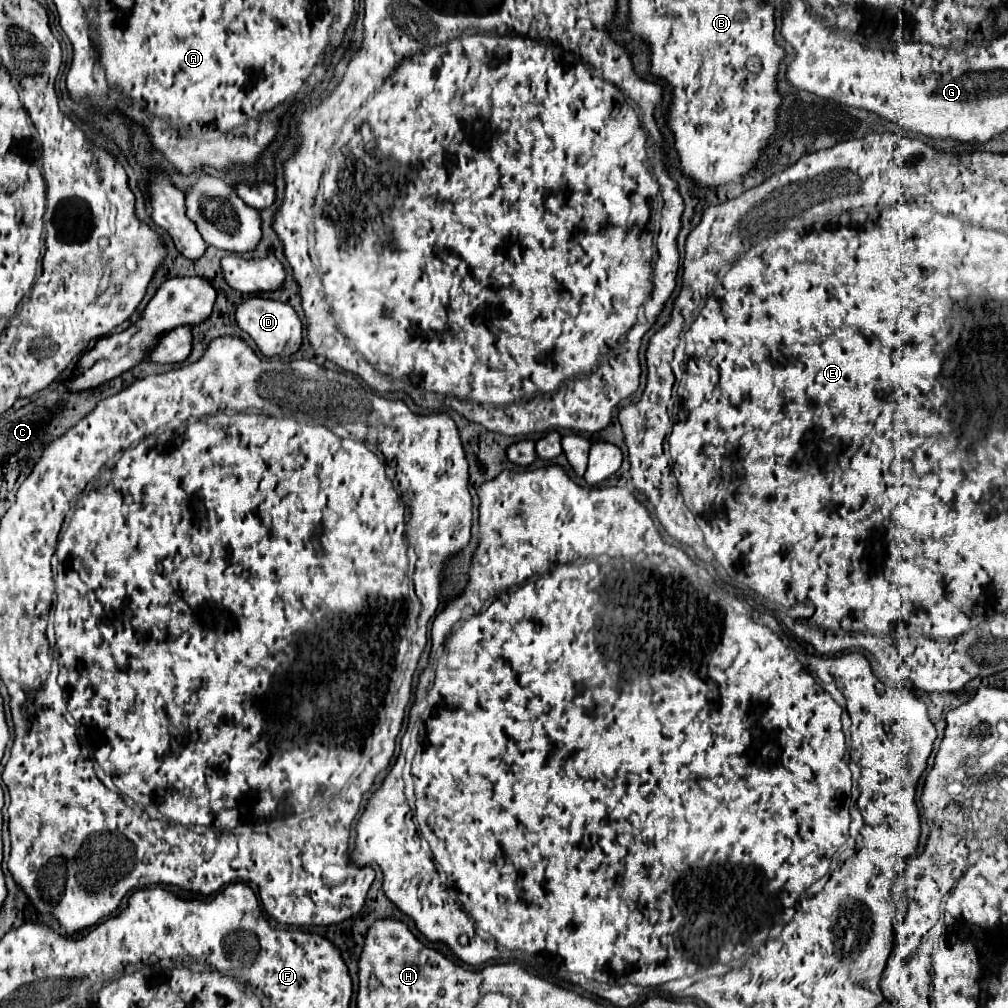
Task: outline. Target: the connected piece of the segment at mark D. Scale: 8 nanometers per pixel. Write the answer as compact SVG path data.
M251 297L237 307L237 323L243 331L251 335L265 357L289 357L301 349L303 343L303 325L295 313L295 309L287 303L279 303L273 299Z

